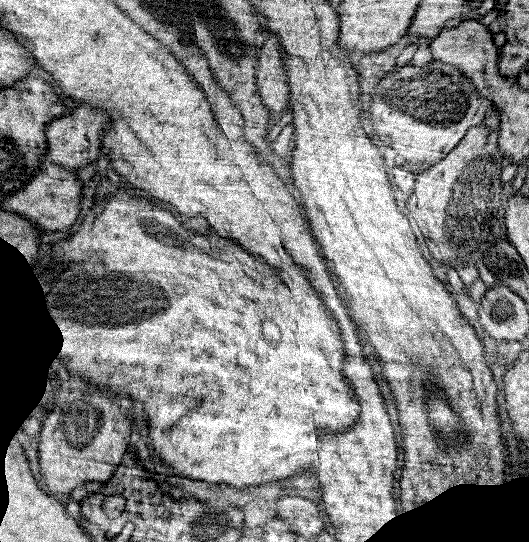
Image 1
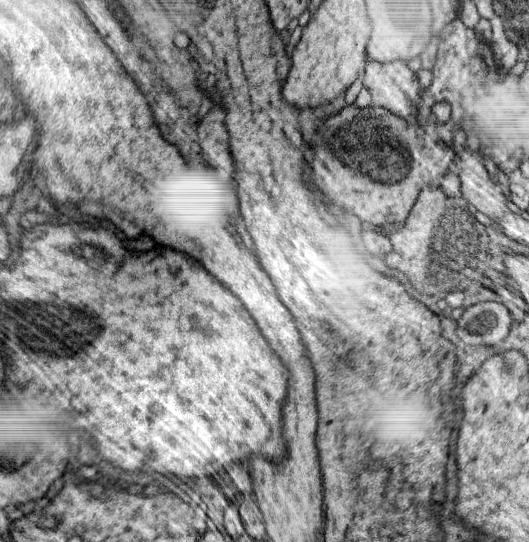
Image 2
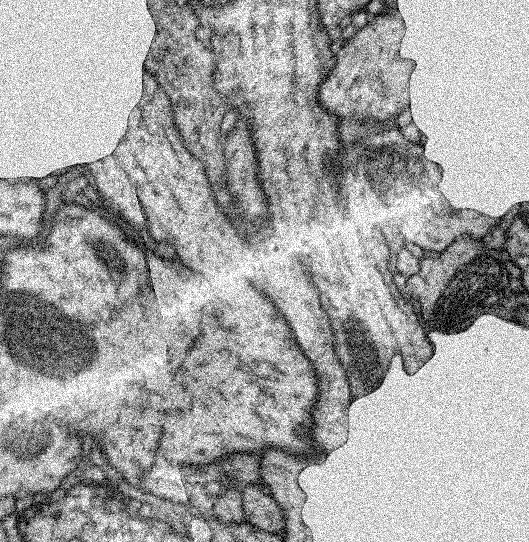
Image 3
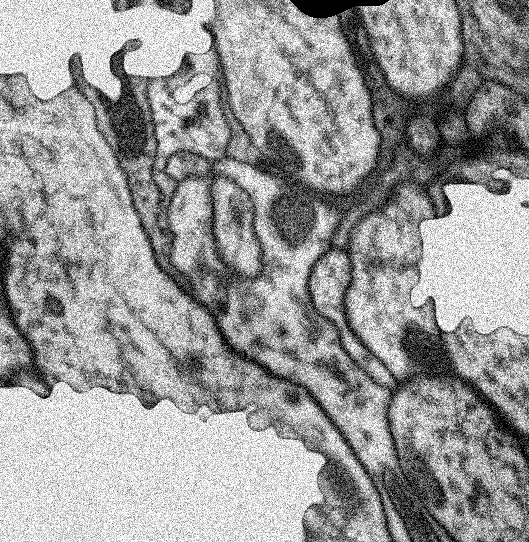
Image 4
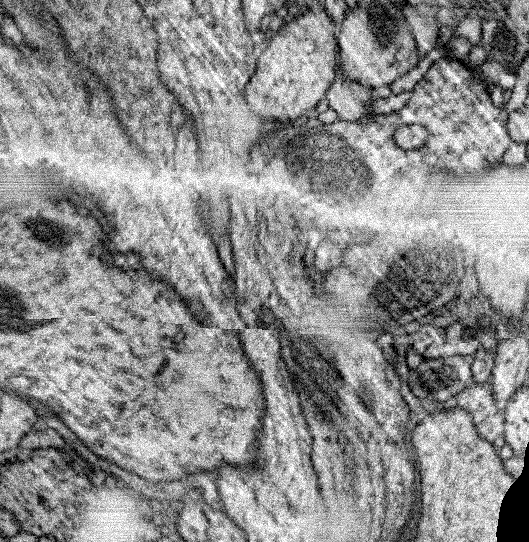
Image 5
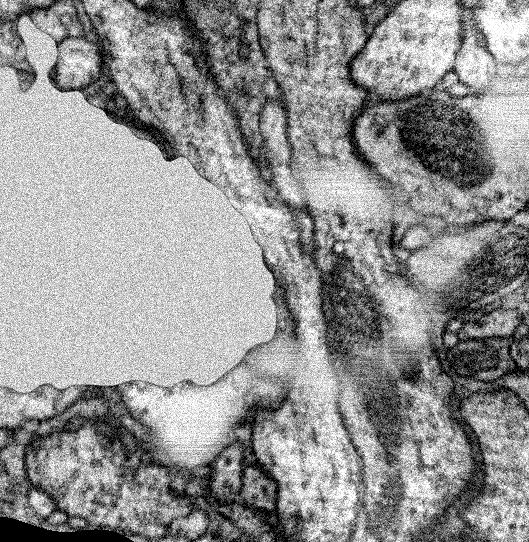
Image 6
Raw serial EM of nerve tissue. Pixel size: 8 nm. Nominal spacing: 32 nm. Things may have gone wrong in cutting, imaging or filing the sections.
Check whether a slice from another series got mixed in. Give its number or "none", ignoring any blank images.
4

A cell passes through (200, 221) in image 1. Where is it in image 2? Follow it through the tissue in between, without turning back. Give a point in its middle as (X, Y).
(143, 243)

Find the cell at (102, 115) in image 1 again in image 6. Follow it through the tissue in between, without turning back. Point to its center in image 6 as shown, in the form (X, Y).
(78, 63)

